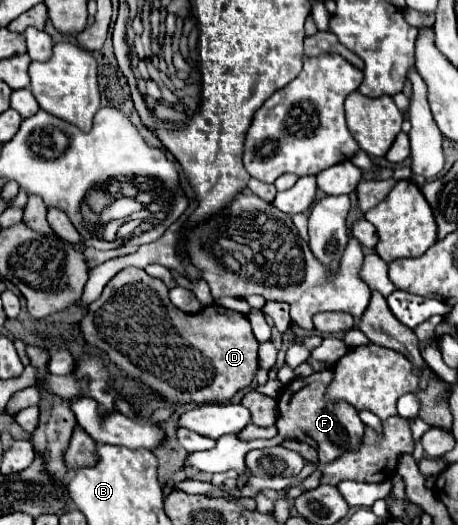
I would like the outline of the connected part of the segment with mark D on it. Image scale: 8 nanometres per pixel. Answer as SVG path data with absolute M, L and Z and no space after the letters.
M129 268L115 274L105 286L103 294L89 304L89 312L81 322L81 332L91 346L101 348L119 370L127 376L141 380L155 392L165 396L171 404L205 404L205 402L227 402L237 390L251 386L255 378L257 362L257 340L251 332L249 318L235 310L227 310L219 304L205 306L197 314L185 314L169 300L167 286L151 278L141 268Z

